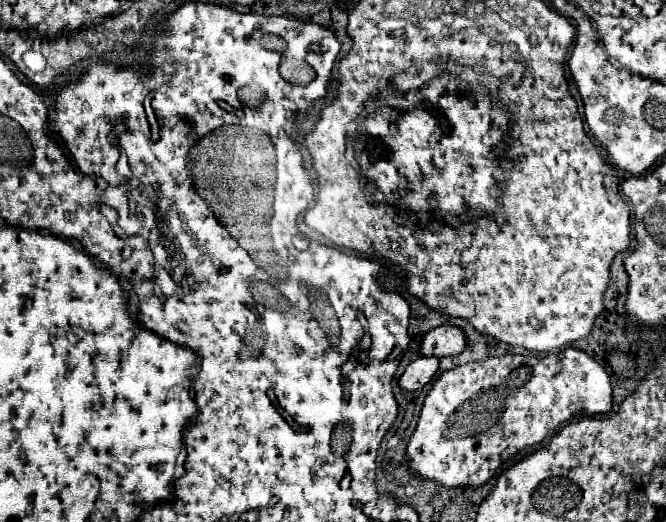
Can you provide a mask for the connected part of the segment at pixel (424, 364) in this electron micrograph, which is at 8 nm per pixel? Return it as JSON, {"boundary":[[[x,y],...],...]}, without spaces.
{"boundary":[[[419,357],[407,365],[405,373],[399,377],[399,387],[403,391],[419,391],[423,389],[435,375],[439,367],[439,359],[433,357]]]}

